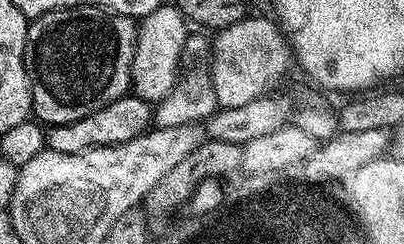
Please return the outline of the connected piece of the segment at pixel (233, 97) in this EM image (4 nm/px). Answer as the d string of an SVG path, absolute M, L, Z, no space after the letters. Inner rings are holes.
M248 16L214 35L211 75L222 109L241 108L241 104L249 104L249 100L270 95L274 91L271 89L290 72L291 66L293 70L291 43L278 21L268 18Z

